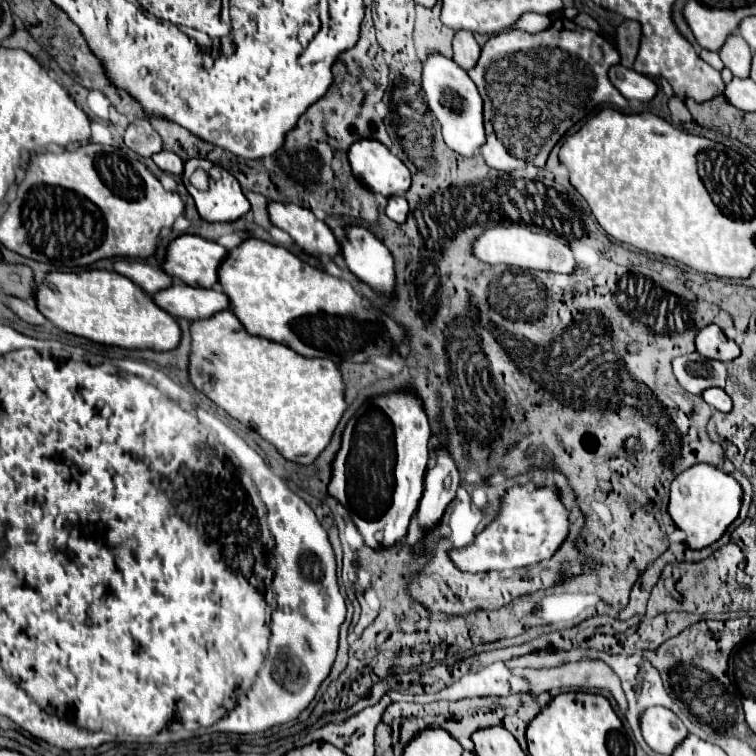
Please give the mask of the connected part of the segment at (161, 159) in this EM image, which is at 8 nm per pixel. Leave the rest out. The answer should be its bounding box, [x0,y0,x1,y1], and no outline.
[151,151,183,175]

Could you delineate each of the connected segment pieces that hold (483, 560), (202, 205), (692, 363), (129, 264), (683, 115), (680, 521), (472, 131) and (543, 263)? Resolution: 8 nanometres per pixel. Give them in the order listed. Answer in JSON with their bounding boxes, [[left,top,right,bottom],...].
[[449,483,571,573],[183,159,251,223],[673,351,725,395],[113,259,173,295],[669,97,691,121],[667,463,743,549],[423,51,487,157],[473,223,577,273]]

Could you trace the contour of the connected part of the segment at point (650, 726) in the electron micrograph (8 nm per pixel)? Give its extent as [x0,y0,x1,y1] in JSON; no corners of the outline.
[641,707,689,755]

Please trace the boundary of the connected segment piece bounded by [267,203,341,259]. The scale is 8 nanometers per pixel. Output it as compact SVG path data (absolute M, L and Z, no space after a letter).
M269 203L267 209L271 223L287 231L307 255L317 259L335 259L337 255L341 255L341 245L331 233L331 229L323 221L319 221L309 209L303 209L293 203Z

